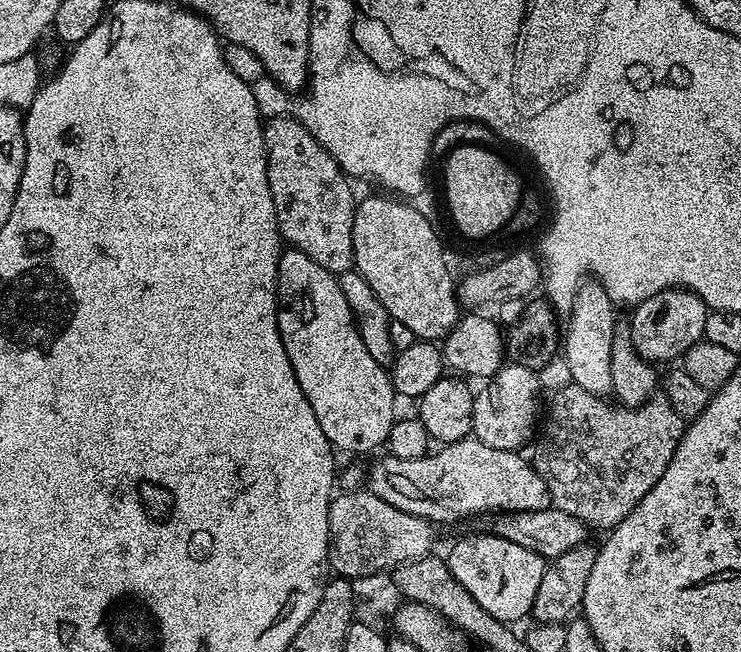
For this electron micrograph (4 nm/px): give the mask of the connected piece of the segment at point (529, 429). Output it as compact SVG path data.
M510 362L489 377L485 384L487 385L480 392L477 391L472 401L473 437L491 449L507 452L523 449L524 444L529 445L533 441L540 422L542 385L539 375L533 369Z

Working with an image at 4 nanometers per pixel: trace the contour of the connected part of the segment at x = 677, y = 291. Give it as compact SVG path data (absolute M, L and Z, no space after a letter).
M670 288L666 292L654 294L654 298L646 298L631 309L630 327L634 350L649 362L679 361L688 353L690 346L699 344L704 339L704 327L709 311L702 298L682 288Z

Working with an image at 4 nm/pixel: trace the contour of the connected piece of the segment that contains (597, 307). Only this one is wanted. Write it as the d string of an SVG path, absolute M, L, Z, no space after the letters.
M591 278L585 279L576 292L572 311L566 316L566 333L562 338L562 359L568 367L568 378L592 396L607 397L612 390L610 378L610 353L614 350L614 334L618 327L616 321L617 305L606 290Z

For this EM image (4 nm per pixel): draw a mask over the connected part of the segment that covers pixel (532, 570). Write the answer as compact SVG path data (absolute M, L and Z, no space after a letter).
M483 535L464 536L446 552L448 569L458 582L462 582L470 598L474 598L474 602L486 610L486 614L494 614L494 618L503 624L511 625L516 622L512 620L520 620L531 613L546 561L534 550L518 546L518 542L510 542L501 536Z

